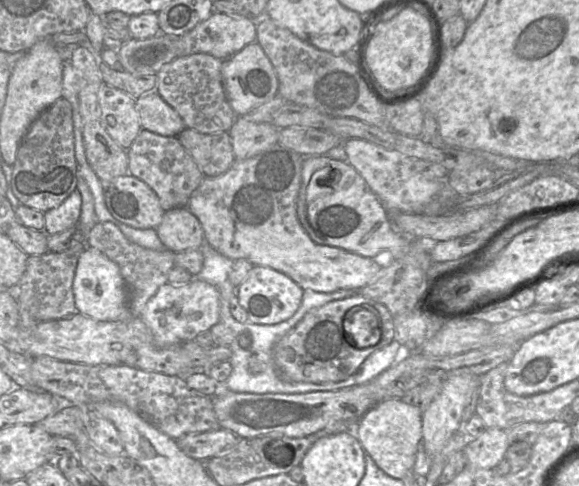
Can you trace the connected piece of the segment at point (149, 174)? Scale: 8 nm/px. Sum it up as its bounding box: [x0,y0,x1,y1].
[127,128,204,212]

